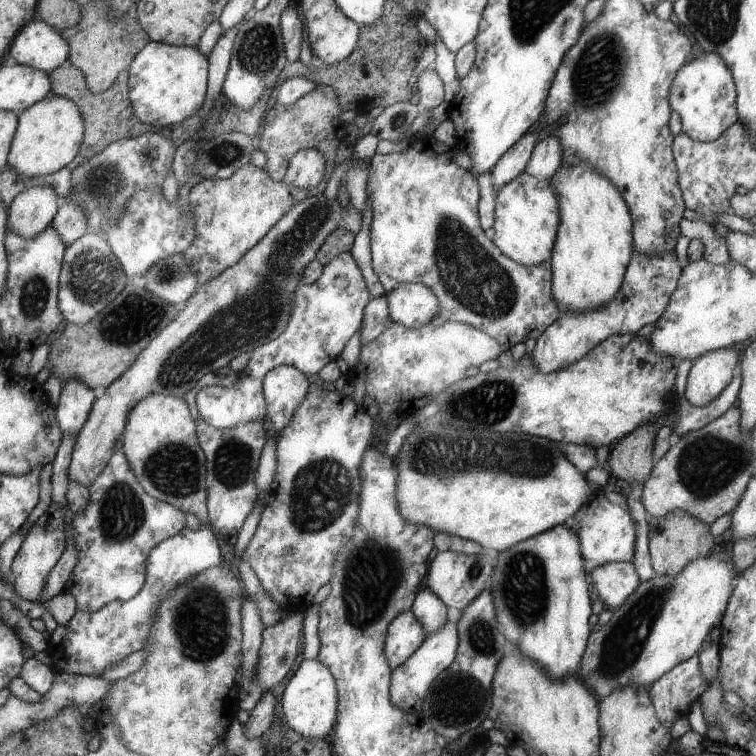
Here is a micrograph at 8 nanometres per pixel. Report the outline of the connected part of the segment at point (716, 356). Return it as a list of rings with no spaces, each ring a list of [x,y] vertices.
[[[724,347],[695,358],[687,378],[687,387],[684,394],[688,402],[703,407],[720,397],[722,392],[730,386],[739,363],[742,364],[739,347]]]

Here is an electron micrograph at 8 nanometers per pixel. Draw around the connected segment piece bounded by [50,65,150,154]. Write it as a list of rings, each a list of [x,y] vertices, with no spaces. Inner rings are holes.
[[[59,66],[50,74],[51,81],[54,82],[53,94],[72,99],[81,110],[83,118],[86,121],[86,138],[82,148],[92,148],[92,154],[100,153],[102,142],[104,148],[118,142],[122,139],[134,138],[141,134],[146,134],[150,126],[144,126],[144,122],[138,118],[133,109],[132,95],[130,94],[130,85],[128,82],[129,72],[123,71],[117,78],[117,81],[103,93],[93,93],[87,85],[83,72],[71,66]]]

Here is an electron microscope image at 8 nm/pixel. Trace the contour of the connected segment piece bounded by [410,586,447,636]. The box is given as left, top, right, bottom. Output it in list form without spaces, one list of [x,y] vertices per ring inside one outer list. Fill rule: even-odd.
[[[428,586],[418,593],[413,602],[412,611],[425,627],[425,633],[438,632],[447,623],[447,606],[438,598]]]

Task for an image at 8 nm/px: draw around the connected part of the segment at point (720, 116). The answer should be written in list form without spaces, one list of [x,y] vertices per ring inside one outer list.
[[[700,52],[678,72],[671,87],[670,104],[681,116],[683,131],[694,140],[716,140],[729,126],[737,124],[737,85],[725,59],[716,53]]]

